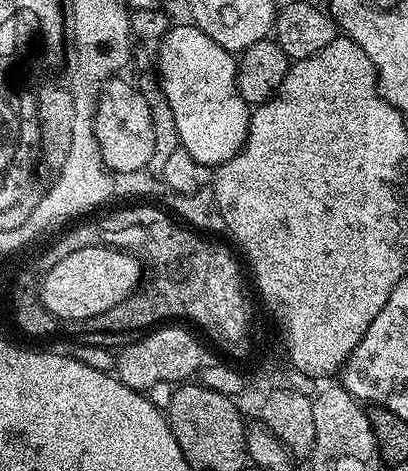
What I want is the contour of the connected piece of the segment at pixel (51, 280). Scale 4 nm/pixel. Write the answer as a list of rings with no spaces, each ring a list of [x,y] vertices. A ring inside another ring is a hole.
[[[108,246],[75,250],[51,267],[50,272],[41,280],[41,304],[51,314],[68,322],[89,320],[119,306],[138,291],[142,283],[141,264],[133,256],[136,255],[132,251]]]

